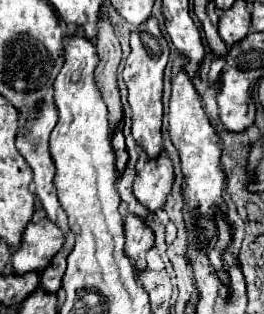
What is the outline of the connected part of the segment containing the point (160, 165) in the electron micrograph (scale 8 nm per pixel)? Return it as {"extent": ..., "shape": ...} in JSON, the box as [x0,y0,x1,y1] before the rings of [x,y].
{"extent":[133,151,173,211],"shape":[[[143,151],[137,159],[137,177],[133,181],[133,193],[149,211],[161,209],[171,191],[173,179],[173,163],[165,151],[155,159],[149,159]]]}

